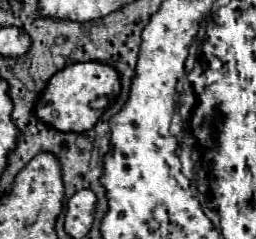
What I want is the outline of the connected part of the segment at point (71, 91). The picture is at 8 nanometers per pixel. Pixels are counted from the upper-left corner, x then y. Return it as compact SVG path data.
M100 61L72 63L70 67L64 67L50 79L46 91L36 103L36 115L46 125L52 125L58 131L84 133L92 129L100 119L100 115L104 113L104 109L92 109L90 103L98 97L110 97L110 101L114 101L118 93L120 93L120 75L112 65L106 65Z

